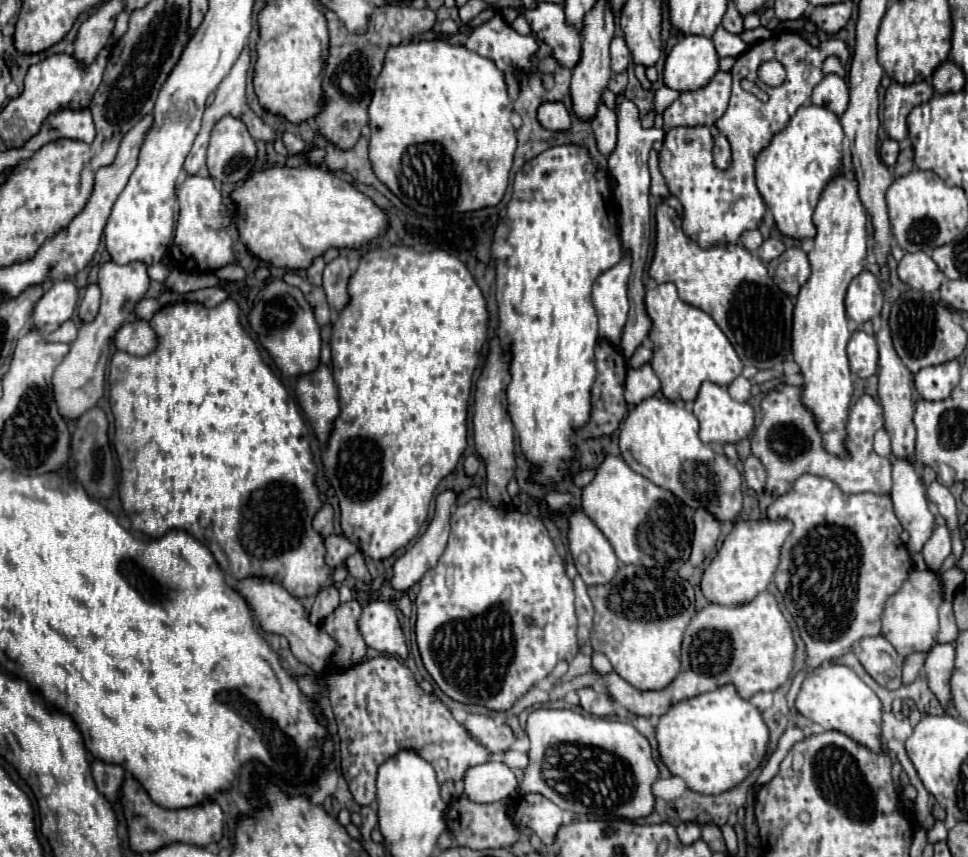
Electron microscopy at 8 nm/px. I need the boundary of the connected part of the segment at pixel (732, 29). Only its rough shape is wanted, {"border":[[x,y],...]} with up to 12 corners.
{"border":[[730,2],[722,26],[730,34],[744,30],[742,16],[738,14],[734,2]]}

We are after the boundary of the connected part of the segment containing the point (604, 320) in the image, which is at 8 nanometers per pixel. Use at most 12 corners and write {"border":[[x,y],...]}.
{"border":[[630,256],[592,288],[600,338],[620,346],[628,318]]}

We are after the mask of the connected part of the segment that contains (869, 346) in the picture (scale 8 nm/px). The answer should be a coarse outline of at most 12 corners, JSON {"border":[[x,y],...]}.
{"border":[[854,332],[848,342],[850,370],[870,378],[878,368],[876,338]]}

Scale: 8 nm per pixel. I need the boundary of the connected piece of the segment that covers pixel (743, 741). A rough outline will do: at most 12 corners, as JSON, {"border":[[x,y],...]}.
{"border":[[732,684],[674,704],[658,752],[722,794],[766,756],[768,726]]}

